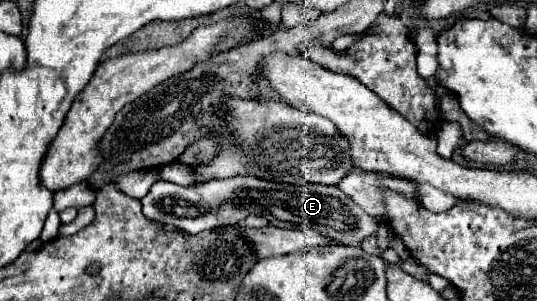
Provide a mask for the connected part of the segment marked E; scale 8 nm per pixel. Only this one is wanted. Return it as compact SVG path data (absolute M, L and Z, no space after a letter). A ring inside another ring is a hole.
M230 177L212 179L192 187L182 187L170 181L156 181L146 197L142 197L142 211L148 219L172 225L186 233L200 233L206 229L216 229L222 225L236 225L244 221L250 213L262 215L274 227L294 227L294 229L314 229L332 241L342 245L360 245L368 235L374 235L380 223L374 217L366 217L350 197L346 197L338 187L328 185L286 185L264 181L258 177ZM178 207L196 207L196 217L182 217Z

